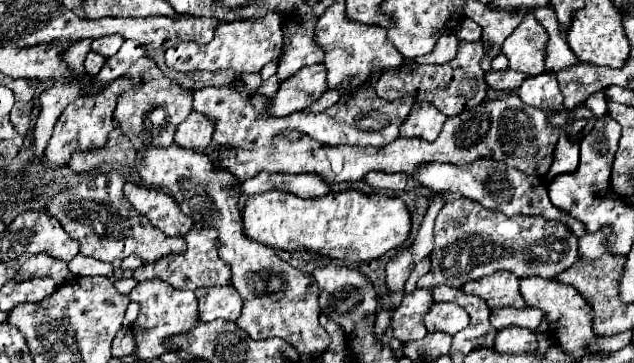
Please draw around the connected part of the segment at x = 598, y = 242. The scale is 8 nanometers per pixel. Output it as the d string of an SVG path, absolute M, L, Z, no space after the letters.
M603 227L597 233L587 233L579 239L579 257L581 259L597 259L607 253L607 235L609 227Z

